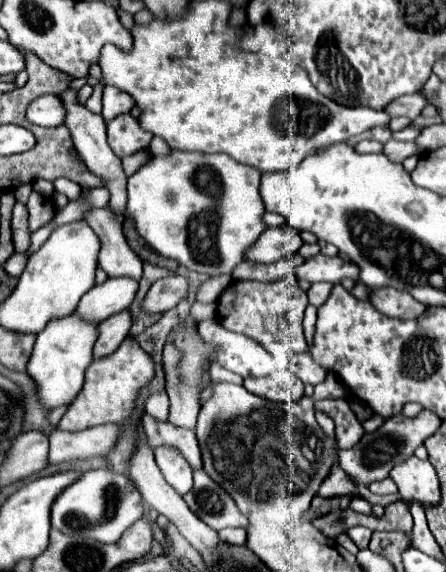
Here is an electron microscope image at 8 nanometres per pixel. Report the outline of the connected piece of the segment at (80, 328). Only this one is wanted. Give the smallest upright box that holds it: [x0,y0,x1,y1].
[26,314,96,410]

